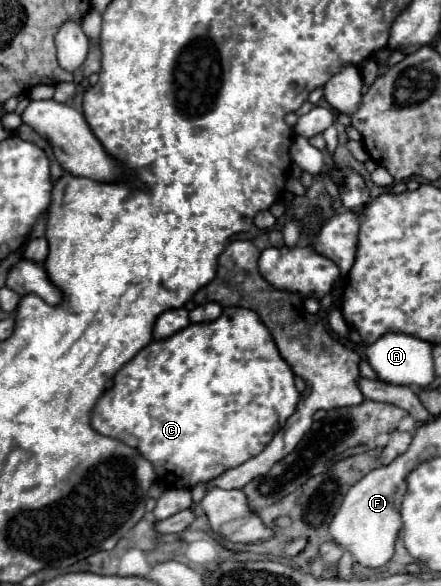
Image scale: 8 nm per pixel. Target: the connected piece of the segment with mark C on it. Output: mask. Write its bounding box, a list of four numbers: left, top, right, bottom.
[93,307,299,489]

